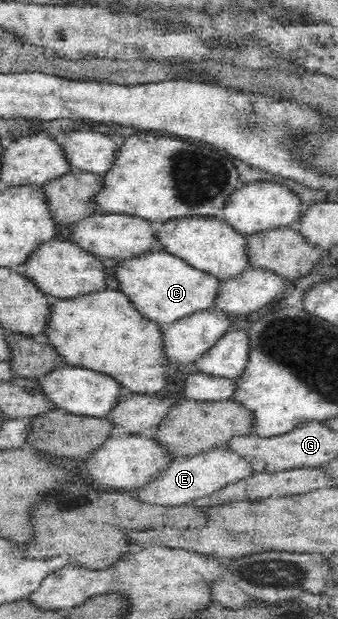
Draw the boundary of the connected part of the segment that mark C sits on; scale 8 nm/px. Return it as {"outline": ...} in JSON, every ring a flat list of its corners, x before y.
{"outline":[[164,250,144,252,140,256,119,260,114,268,114,276,120,284,119,290,128,296,134,308,161,327,190,314,213,308,221,282]]}

